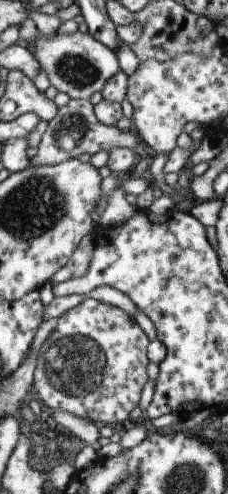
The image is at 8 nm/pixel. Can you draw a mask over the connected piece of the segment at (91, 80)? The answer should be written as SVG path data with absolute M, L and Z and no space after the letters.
M34 30L32 41L33 57L37 59L40 67L45 69L45 73L47 73L47 77L49 77L49 83L51 83L51 86L57 89L58 92L66 93L70 99L90 99L93 93L101 91L105 83L119 73L120 67L116 52L109 49L106 45L103 45L100 41L97 41L89 32L77 30L70 34L55 33L55 35L43 35Z

